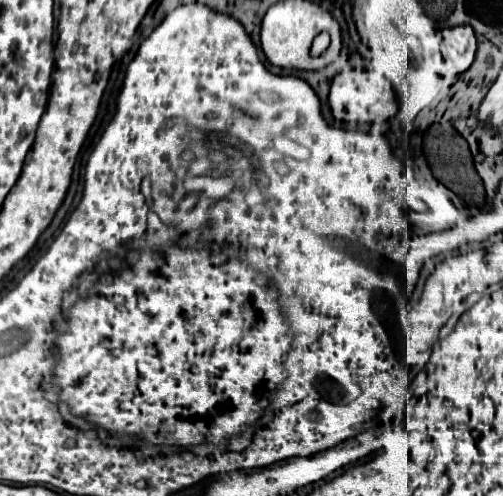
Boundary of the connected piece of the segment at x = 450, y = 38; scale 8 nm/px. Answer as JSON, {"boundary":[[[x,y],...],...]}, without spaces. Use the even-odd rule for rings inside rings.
{"boundary":[[[468,25],[446,29],[442,33],[440,53],[448,71],[452,69],[456,73],[464,73],[466,69],[470,69],[470,65],[474,63],[474,55],[476,55],[474,31]]]}

